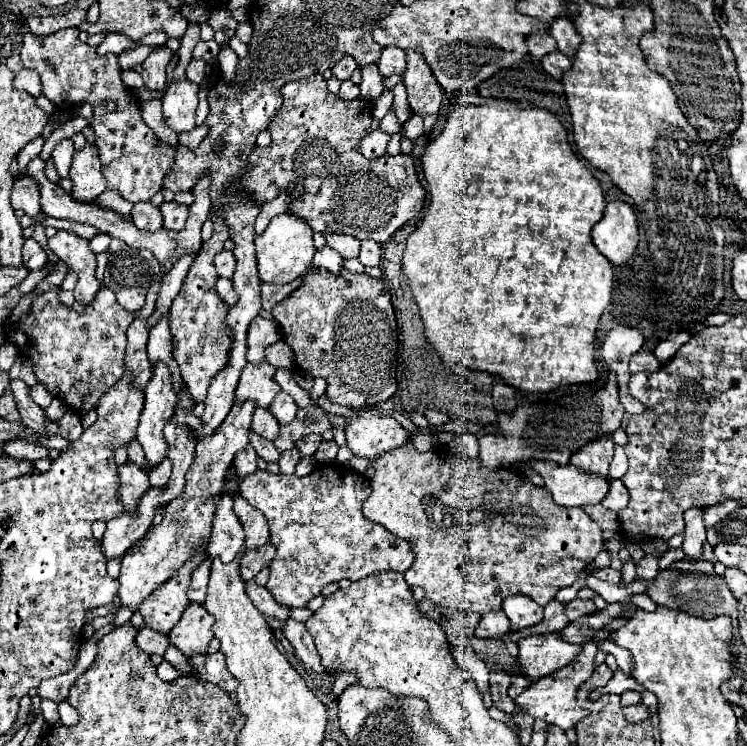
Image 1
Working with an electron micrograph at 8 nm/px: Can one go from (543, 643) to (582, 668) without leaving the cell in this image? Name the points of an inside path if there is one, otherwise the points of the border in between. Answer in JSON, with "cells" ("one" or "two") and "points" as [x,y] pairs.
{"cells":"two","points":[[531,683],[541,680],[544,676],[549,676],[565,668],[568,664],[573,663],[581,652],[581,645]]}

